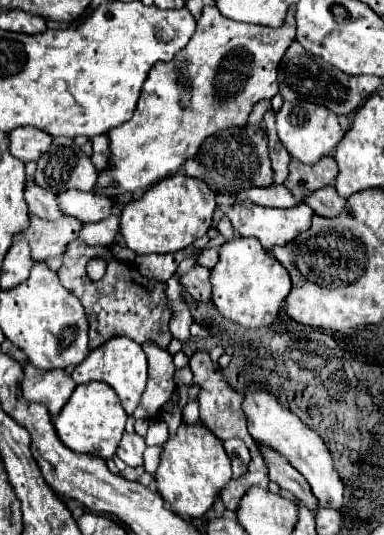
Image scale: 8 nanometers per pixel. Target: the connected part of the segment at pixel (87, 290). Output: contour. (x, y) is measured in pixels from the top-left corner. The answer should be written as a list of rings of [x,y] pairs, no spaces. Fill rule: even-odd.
[[[81,239],[71,241],[63,253],[63,265],[57,275],[61,285],[69,289],[85,307],[89,319],[89,349],[97,349],[107,339],[117,335],[125,335],[137,343],[151,339],[157,341],[157,345],[163,349],[173,339],[169,333],[173,309],[169,307],[169,299],[165,295],[165,283],[143,277],[133,265],[115,261],[109,247],[91,247]],[[97,257],[107,263],[107,271],[99,281],[91,281],[87,275],[87,261]]]

